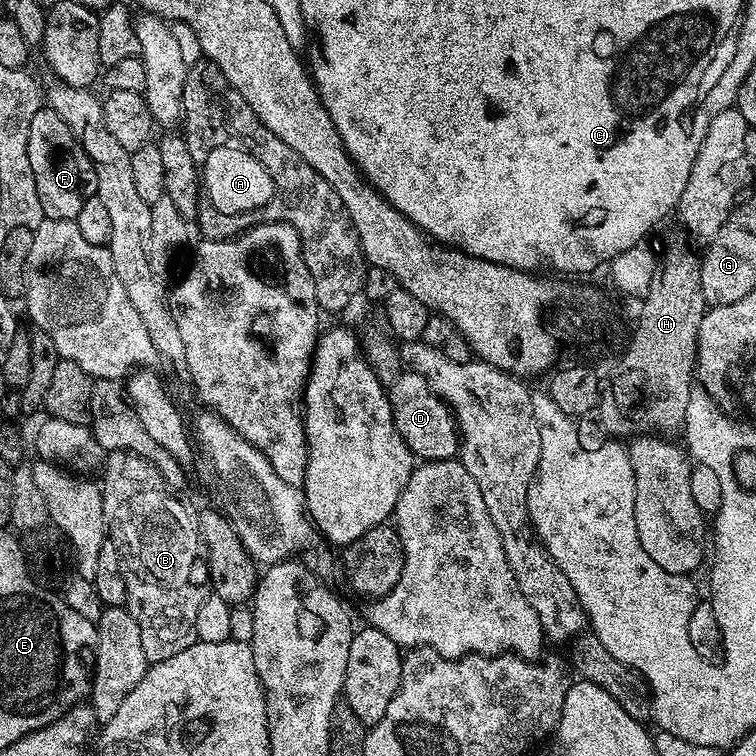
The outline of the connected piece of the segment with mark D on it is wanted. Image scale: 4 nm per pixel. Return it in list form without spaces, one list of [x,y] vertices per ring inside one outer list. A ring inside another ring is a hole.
[[[411,370],[401,371],[400,376],[387,389],[387,393],[398,434],[412,451],[413,457],[421,461],[450,460],[460,452],[458,425],[448,405],[433,392],[422,374]]]

